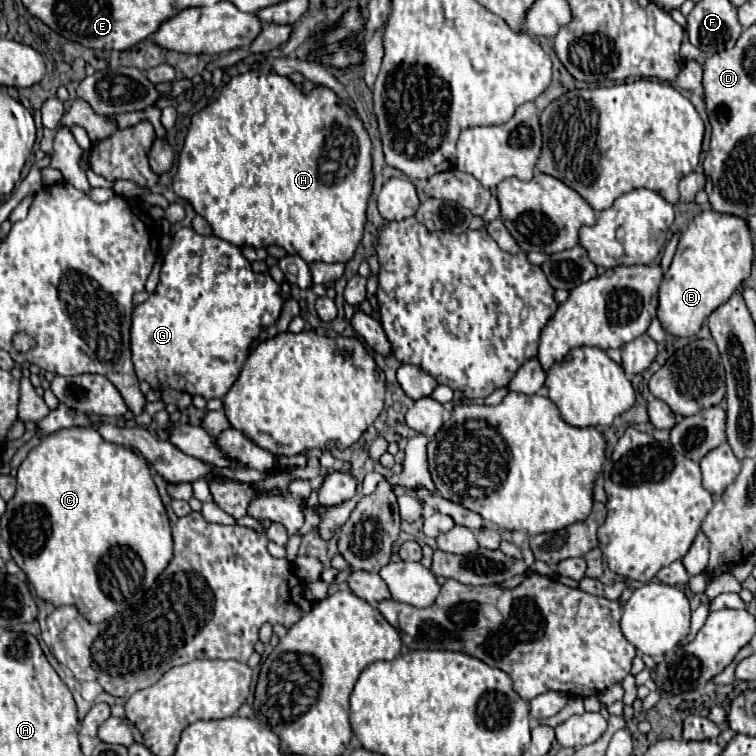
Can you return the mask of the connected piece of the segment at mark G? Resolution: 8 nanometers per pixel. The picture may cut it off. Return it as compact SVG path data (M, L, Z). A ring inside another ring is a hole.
M181 227L173 235L173 245L163 261L155 293L133 309L131 353L139 381L147 381L157 391L171 387L183 389L189 395L203 395L205 399L223 399L237 381L259 333L277 321L283 307L279 291L279 283L269 273L255 273L251 269L239 247L213 235L203 237L191 227Z

